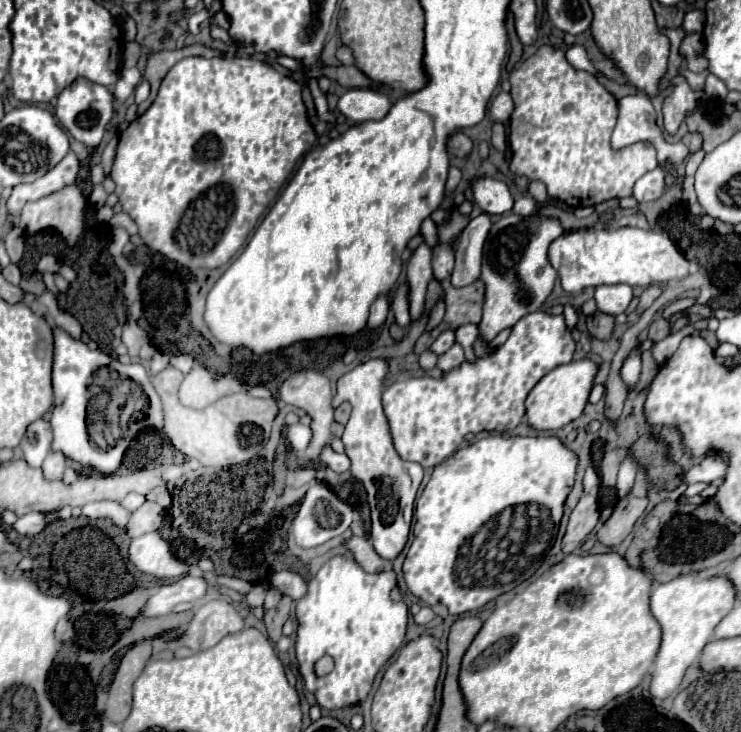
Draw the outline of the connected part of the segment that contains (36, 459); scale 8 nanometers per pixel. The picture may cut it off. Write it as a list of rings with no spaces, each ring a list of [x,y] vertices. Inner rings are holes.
[[[40,418],[28,426],[28,430],[20,442],[20,450],[24,454],[24,460],[32,468],[38,468],[44,462],[44,458],[48,456],[50,444],[52,444],[52,426],[48,420]]]

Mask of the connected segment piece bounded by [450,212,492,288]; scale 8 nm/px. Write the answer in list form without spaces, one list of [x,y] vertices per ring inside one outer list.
[[[480,214],[468,222],[468,226],[460,234],[460,242],[456,248],[456,264],[450,276],[454,288],[468,286],[476,278],[480,278],[480,260],[482,260],[482,246],[488,236],[492,222],[488,214]]]

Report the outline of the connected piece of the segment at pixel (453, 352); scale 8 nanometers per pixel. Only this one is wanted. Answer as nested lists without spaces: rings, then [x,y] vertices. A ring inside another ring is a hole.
[[[454,344],[448,352],[444,352],[442,356],[438,356],[438,368],[442,372],[448,372],[448,370],[454,370],[456,366],[460,366],[464,362],[464,350],[460,344]]]

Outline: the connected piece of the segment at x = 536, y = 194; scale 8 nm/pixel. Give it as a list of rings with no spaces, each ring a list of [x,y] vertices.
[[[532,180],[529,183],[528,192],[532,198],[536,198],[538,202],[544,202],[546,200],[546,186],[538,180]]]

